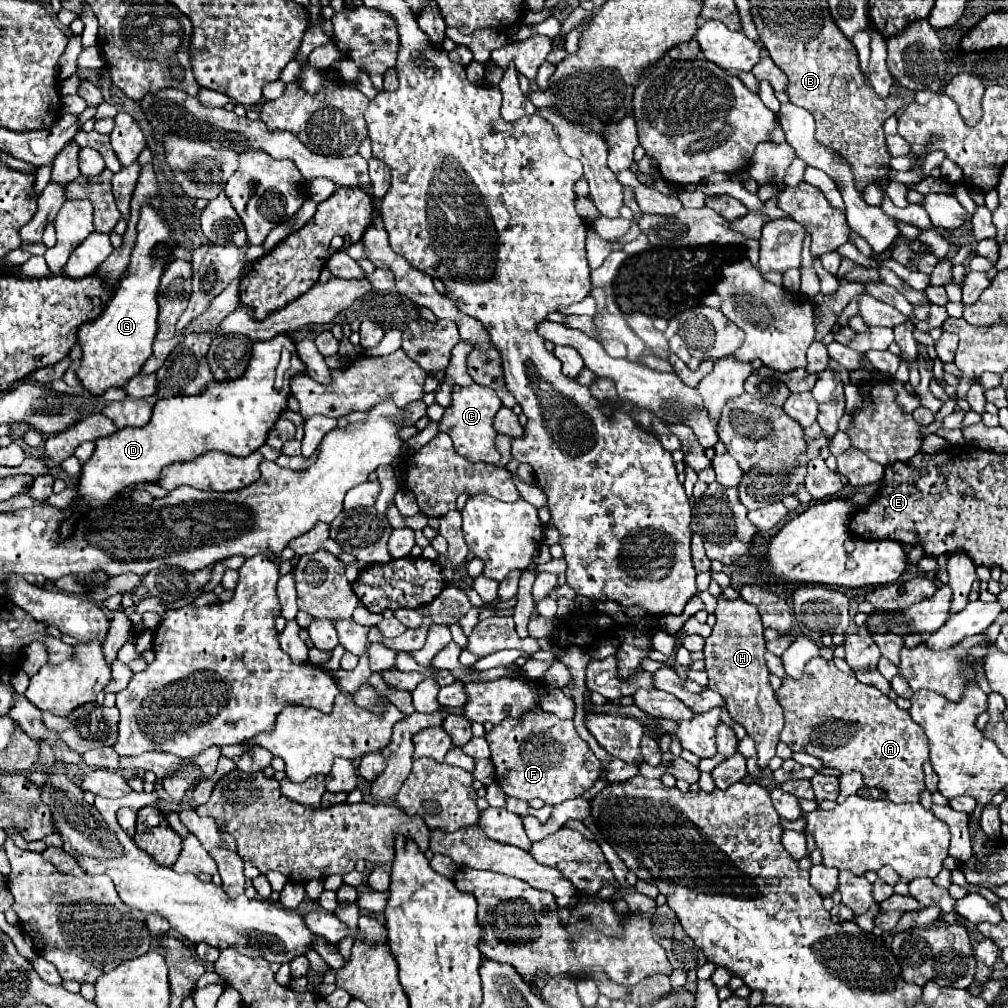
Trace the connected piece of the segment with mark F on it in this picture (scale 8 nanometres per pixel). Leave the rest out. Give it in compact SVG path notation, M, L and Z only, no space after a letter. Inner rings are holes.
M535 709L521 719L503 719L485 735L491 747L491 761L495 765L495 781L503 787L507 797L531 801L535 797L545 803L563 803L579 797L601 775L601 763L589 745L577 735L571 719L559 719L553 713Z

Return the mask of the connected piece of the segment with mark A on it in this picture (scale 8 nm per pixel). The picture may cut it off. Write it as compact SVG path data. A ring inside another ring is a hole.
M815 657L805 667L801 679L785 677L779 691L775 691L779 705L785 713L785 727L781 731L781 741L791 747L791 751L803 751L815 755L823 761L825 767L837 771L859 771L867 787L877 787L887 793L887 799L893 803L917 803L925 791L925 773L923 763L929 759L927 735L923 729L913 723L907 711L899 709L895 701L883 695L871 685L863 685L853 675L843 673L835 667L833 661Z

